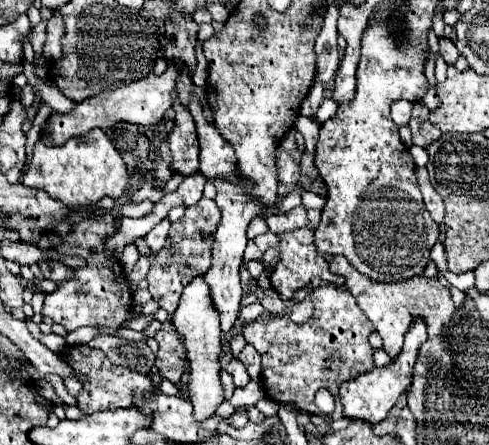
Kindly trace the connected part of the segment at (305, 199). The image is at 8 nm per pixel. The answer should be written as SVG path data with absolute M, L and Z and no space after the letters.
M306 191L306 193L302 193L302 205L306 207L306 209L322 209L324 207L324 199L322 197L318 197L316 193L310 193L310 191Z

